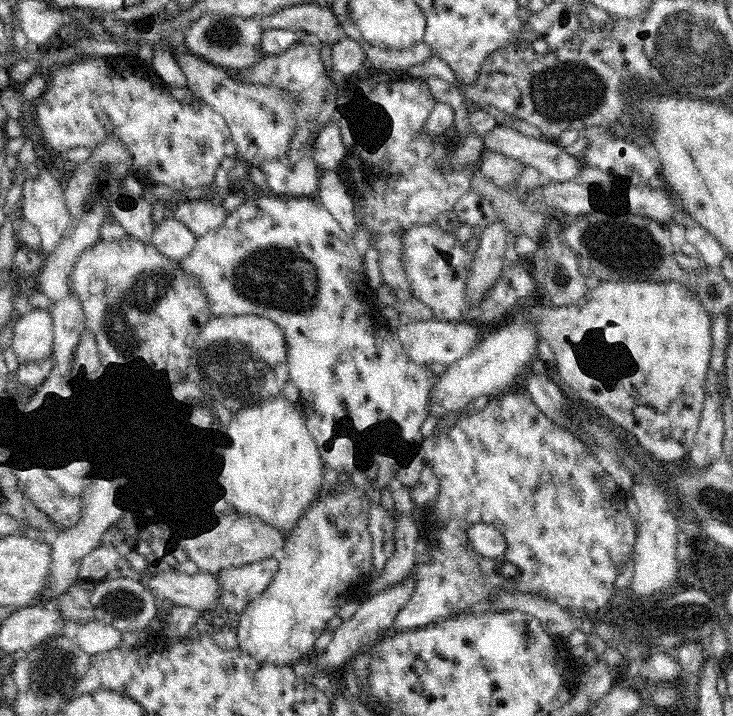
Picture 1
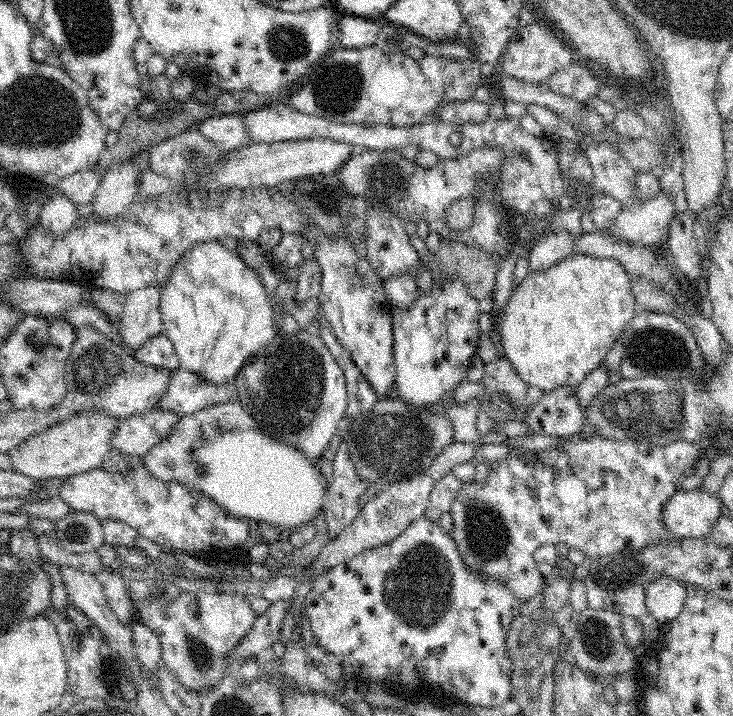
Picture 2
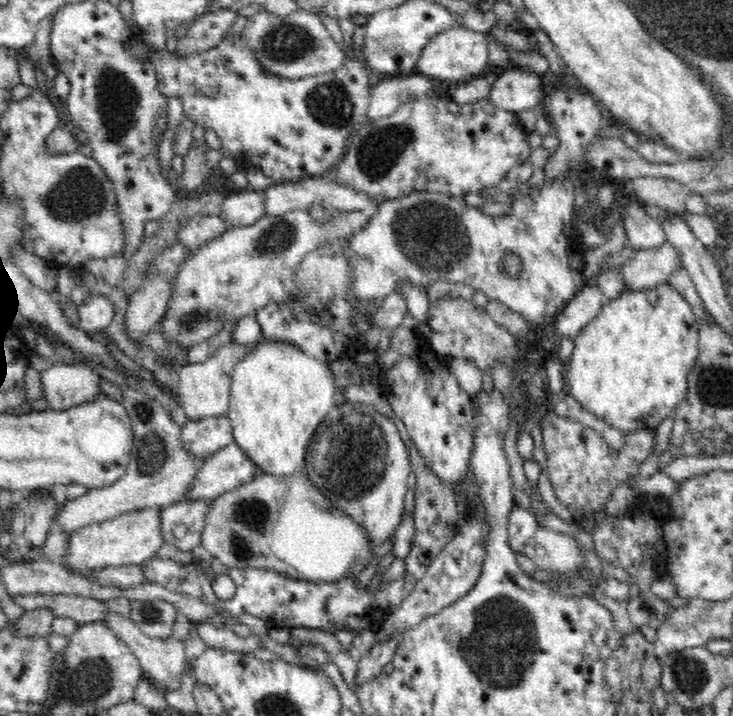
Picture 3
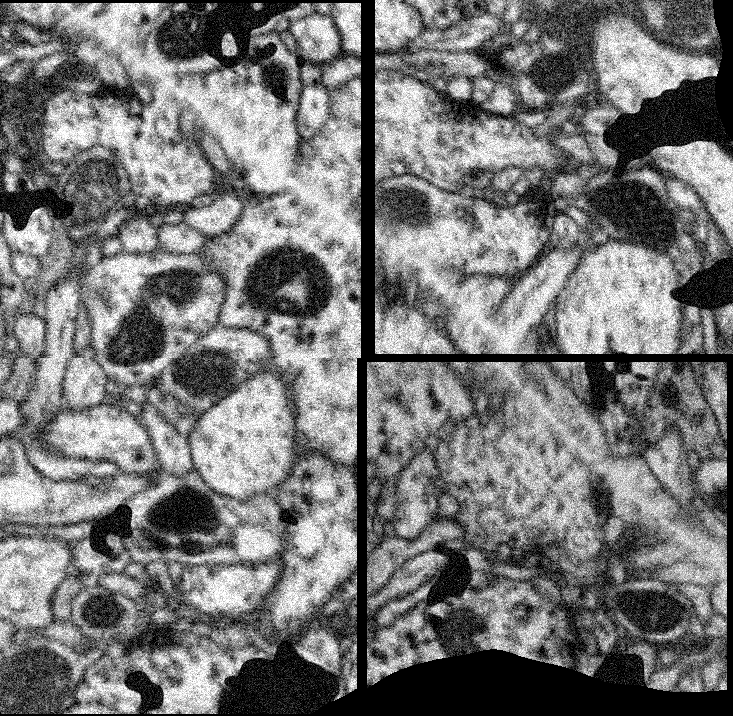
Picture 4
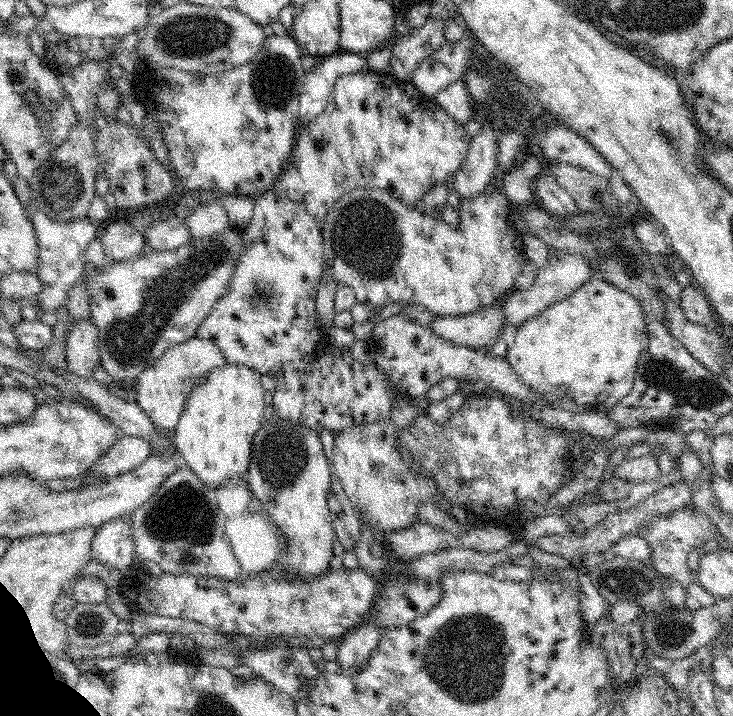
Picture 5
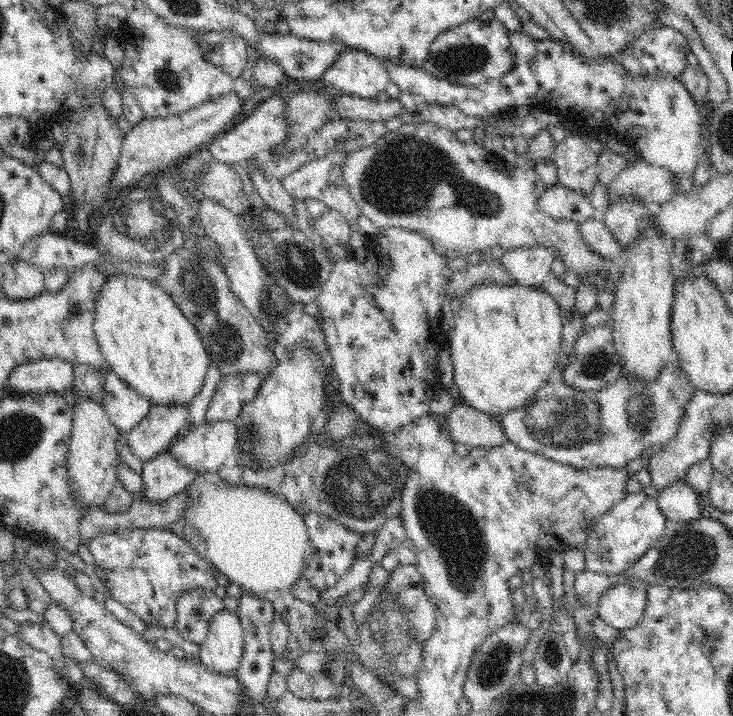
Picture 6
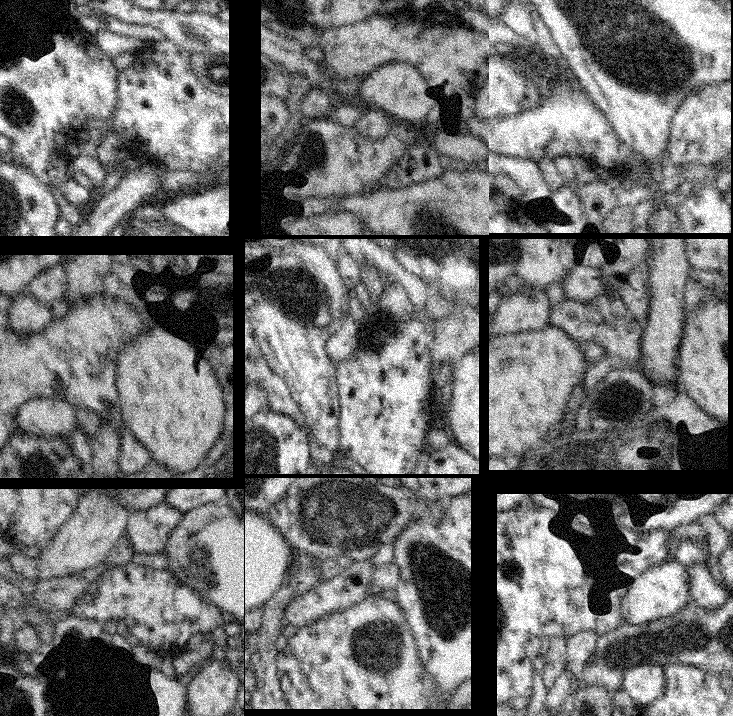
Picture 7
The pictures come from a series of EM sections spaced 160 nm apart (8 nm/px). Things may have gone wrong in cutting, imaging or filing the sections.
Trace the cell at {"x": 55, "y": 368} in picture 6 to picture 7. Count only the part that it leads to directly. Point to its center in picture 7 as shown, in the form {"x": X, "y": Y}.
{"x": 44, "y": 418}

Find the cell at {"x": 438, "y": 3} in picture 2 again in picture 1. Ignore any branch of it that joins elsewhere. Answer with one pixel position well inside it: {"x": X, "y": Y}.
{"x": 396, "y": 22}

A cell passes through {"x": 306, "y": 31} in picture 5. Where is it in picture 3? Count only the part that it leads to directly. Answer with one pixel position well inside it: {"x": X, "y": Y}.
{"x": 395, "y": 39}

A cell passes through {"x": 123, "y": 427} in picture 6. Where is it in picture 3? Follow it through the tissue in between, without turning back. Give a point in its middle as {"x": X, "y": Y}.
{"x": 204, "y": 437}

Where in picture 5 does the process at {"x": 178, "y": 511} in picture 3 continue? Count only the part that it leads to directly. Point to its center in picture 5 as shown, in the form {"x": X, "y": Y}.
{"x": 115, "y": 541}

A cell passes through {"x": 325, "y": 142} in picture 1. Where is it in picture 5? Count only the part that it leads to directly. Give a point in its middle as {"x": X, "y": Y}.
{"x": 316, "y": 89}

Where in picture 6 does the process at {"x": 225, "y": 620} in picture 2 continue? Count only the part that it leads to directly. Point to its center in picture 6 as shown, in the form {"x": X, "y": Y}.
{"x": 222, "y": 650}

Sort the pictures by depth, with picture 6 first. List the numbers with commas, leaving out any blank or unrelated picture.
6, 7, 2, 3, 5, 4, 1

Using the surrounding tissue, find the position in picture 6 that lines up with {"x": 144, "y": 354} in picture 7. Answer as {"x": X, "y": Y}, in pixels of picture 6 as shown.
{"x": 133, "y": 322}

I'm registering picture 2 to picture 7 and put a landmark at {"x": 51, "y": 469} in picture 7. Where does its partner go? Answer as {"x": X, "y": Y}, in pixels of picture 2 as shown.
{"x": 73, "y": 340}

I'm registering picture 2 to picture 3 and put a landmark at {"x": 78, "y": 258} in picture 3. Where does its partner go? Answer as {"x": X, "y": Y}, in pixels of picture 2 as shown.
{"x": 32, "y": 180}

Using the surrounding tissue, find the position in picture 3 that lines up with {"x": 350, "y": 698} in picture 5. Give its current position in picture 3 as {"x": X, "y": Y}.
{"x": 393, "y": 693}

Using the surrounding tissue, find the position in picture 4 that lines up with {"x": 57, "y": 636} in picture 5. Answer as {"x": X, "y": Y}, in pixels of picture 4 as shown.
{"x": 65, "y": 620}

